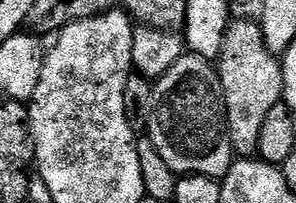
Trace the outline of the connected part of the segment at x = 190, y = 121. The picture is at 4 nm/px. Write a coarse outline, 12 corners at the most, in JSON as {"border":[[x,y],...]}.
{"border":[[186,52],[153,82],[147,137],[178,176],[235,155],[221,77]]}

